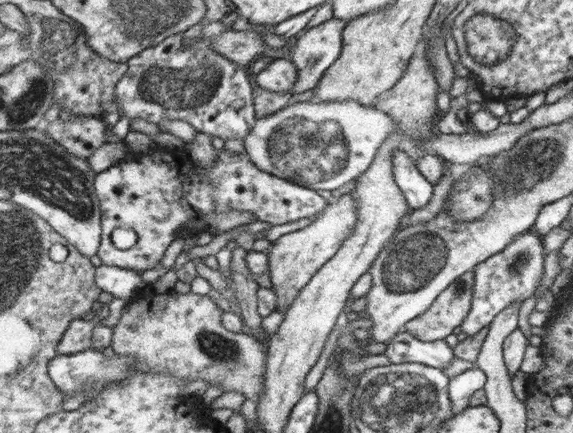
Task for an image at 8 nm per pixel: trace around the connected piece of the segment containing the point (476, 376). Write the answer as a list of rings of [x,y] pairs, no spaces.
[[[478,367],[452,377],[451,400],[453,415],[451,417],[466,409],[469,406],[470,397],[478,389],[483,389],[484,385],[486,385],[486,372]]]

